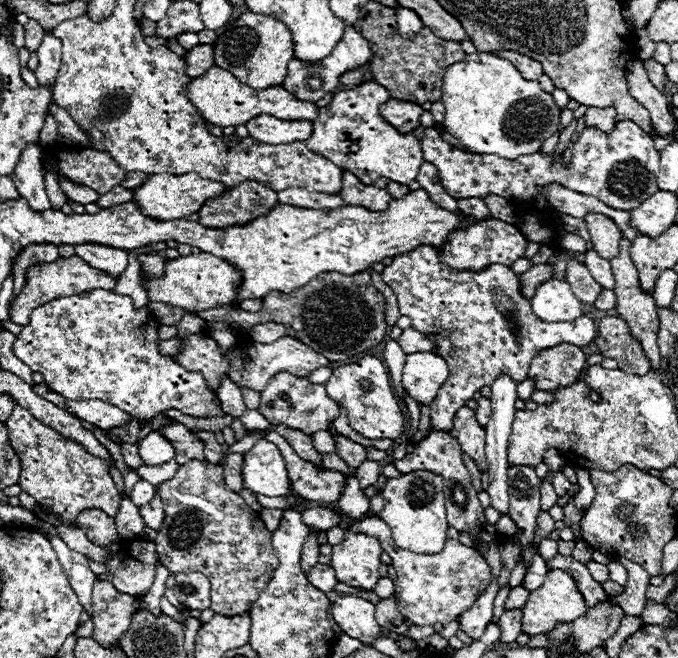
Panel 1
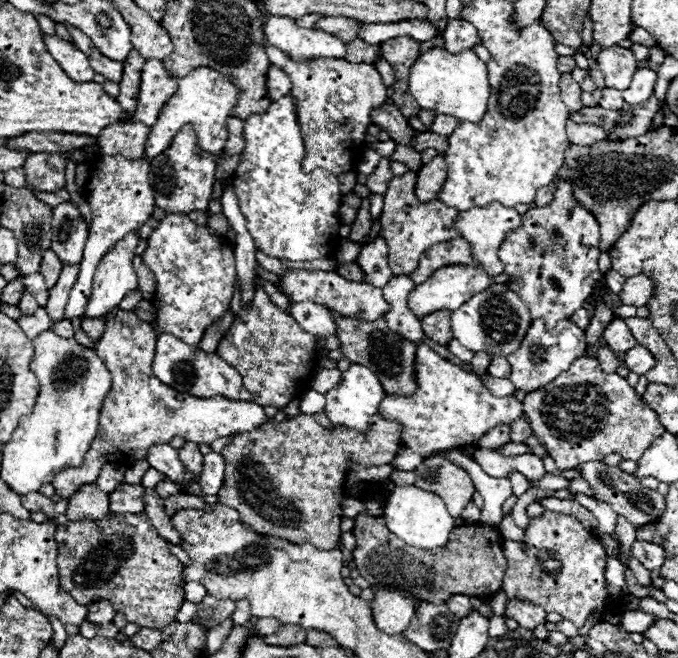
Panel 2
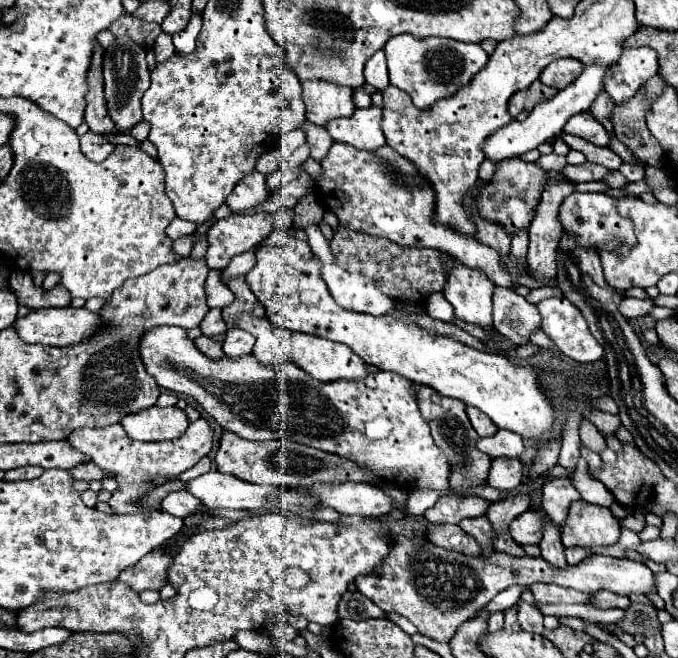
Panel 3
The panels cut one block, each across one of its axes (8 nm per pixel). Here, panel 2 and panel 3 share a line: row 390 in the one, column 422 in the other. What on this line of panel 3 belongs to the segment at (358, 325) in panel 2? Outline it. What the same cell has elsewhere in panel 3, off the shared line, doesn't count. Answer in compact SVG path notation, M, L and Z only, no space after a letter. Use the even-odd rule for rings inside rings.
M416 384L416 398L420 404L420 412L426 418L426 422L432 428L432 438L436 446L448 456L450 460L450 488L452 490L468 490L468 488L478 488L486 484L488 470L490 470L490 458L484 456L478 448L478 434L472 428L468 416L466 416L466 404L460 400L452 400L448 396L440 396L434 388L428 386L418 386Z

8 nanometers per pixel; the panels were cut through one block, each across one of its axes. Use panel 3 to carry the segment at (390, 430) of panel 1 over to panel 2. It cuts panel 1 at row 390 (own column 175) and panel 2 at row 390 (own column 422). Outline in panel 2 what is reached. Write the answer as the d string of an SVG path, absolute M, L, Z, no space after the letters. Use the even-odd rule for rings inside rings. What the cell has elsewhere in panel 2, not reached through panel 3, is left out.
M426 344L416 348L416 378L418 392L414 396L386 396L378 408L384 418L404 426L402 446L416 454L426 456L450 446L472 446L492 426L512 424L522 414L522 402L514 396L492 396L476 374L442 358Z

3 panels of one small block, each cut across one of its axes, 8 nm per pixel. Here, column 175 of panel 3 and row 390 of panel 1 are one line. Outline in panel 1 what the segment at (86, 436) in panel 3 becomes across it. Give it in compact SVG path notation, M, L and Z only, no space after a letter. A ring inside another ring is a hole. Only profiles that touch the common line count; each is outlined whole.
M418 246L392 258L382 280L394 290L400 314L412 320L412 328L422 332L436 346L434 354L440 354L450 366L450 376L430 406L434 430L450 432L456 410L474 392L492 386L500 374L522 382L540 350L558 344L586 346L596 338L596 324L588 316L574 322L542 322L520 290L520 274L504 264L490 264L480 272L454 270L438 260L436 248Z

